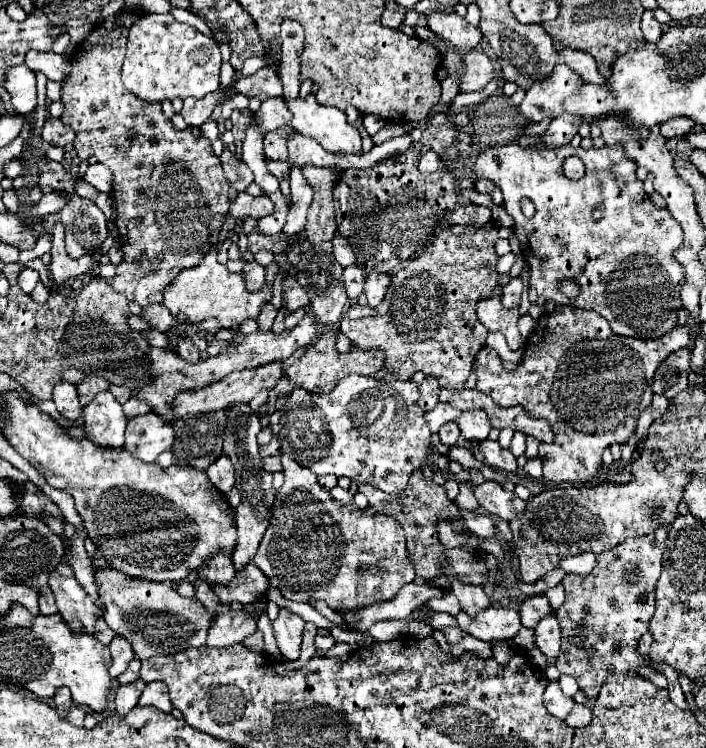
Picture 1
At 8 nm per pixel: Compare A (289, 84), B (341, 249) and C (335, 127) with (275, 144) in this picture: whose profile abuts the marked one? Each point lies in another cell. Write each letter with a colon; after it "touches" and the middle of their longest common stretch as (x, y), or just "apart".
A: apart
B: apart
C: touches (293, 127)

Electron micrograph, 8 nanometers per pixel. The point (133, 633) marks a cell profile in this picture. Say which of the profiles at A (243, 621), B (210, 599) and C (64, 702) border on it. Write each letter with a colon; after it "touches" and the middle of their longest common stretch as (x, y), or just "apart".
A: touches (208, 630)
B: touches (199, 601)
C: apart

